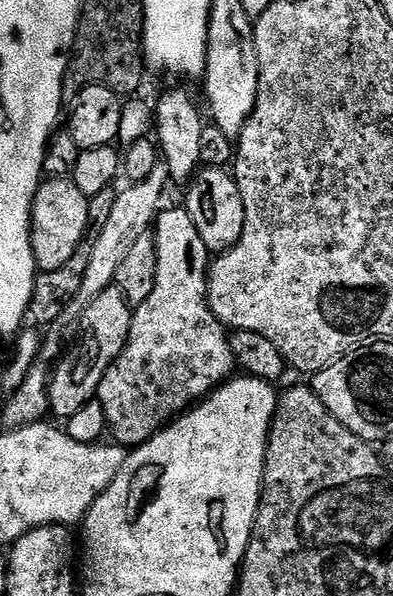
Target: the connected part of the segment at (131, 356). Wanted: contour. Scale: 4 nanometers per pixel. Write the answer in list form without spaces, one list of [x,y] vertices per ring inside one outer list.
[[[185,207],[168,208],[159,211],[152,225],[158,259],[155,286],[143,304],[133,309],[128,342],[104,374],[96,397],[96,402],[102,407],[109,435],[114,435],[111,437],[123,446],[149,442],[171,420],[205,400],[219,384],[231,379],[236,368],[228,329],[206,303],[206,274],[212,263],[212,254],[204,246]]]

